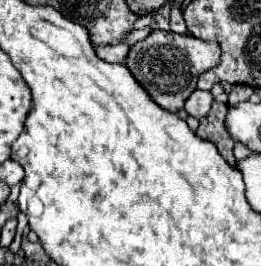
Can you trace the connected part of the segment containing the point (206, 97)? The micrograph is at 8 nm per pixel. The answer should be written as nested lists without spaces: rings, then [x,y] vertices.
[[[194,90],[192,96],[186,100],[186,112],[194,118],[204,118],[212,106],[212,94],[210,92],[202,92],[202,90]]]

